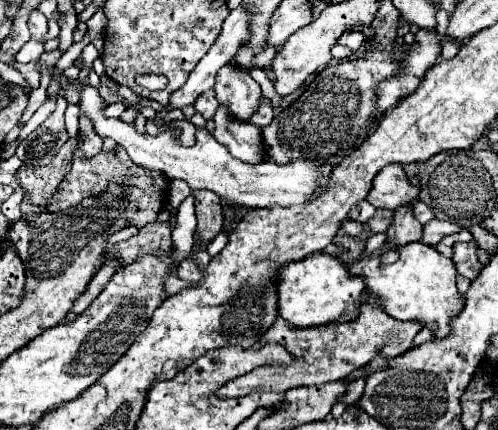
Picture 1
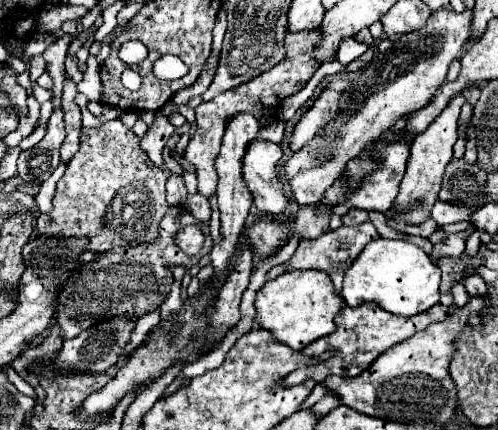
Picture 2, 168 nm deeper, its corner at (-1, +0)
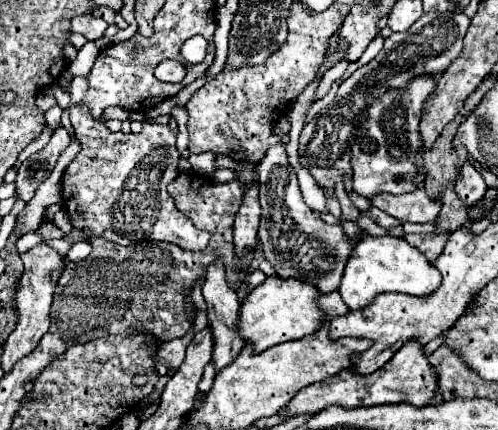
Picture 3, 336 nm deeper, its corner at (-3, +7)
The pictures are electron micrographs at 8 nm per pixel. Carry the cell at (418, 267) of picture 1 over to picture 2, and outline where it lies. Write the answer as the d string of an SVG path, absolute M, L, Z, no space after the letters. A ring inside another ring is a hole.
M379 238L375 242L369 242L345 272L341 296L351 308L365 302L375 302L391 314L415 316L439 302L439 282L441 270L419 246L407 240Z

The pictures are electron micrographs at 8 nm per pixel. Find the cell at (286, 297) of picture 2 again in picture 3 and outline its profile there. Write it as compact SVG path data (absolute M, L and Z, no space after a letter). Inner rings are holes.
M267 277L261 285L251 289L251 293L243 299L239 309L239 335L245 341L253 343L255 353L261 353L273 345L307 337L329 319L329 315L319 307L317 289L307 285L307 281L295 281L293 277Z

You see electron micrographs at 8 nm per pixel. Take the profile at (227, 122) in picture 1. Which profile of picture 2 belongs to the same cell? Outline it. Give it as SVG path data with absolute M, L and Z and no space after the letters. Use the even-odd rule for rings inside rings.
M253 140L243 160L243 176L253 192L253 204L265 216L281 216L289 204L277 170L283 154L283 148L273 142Z

